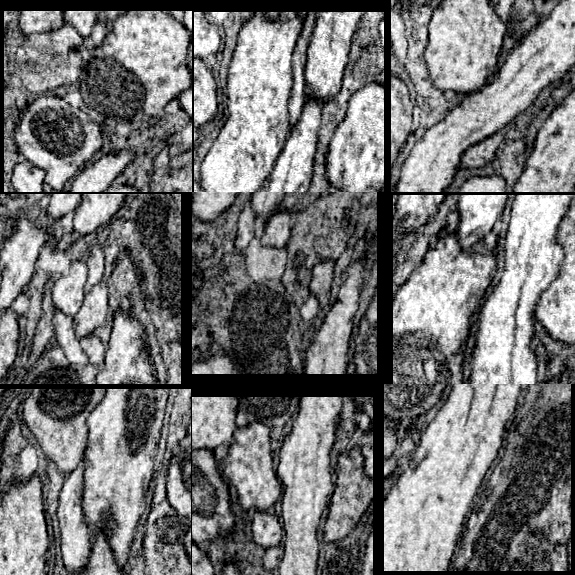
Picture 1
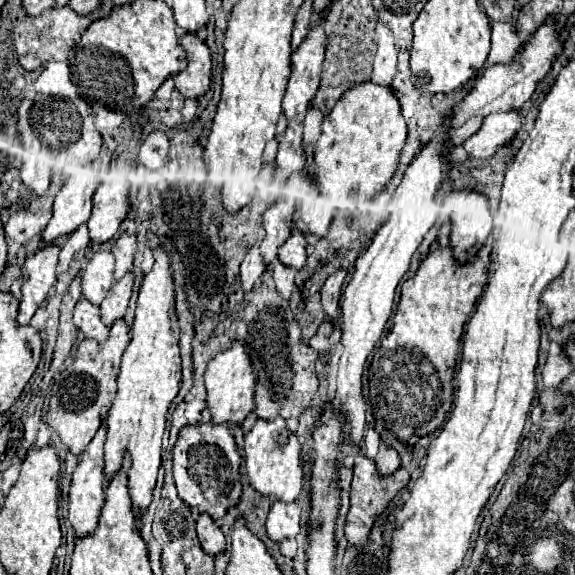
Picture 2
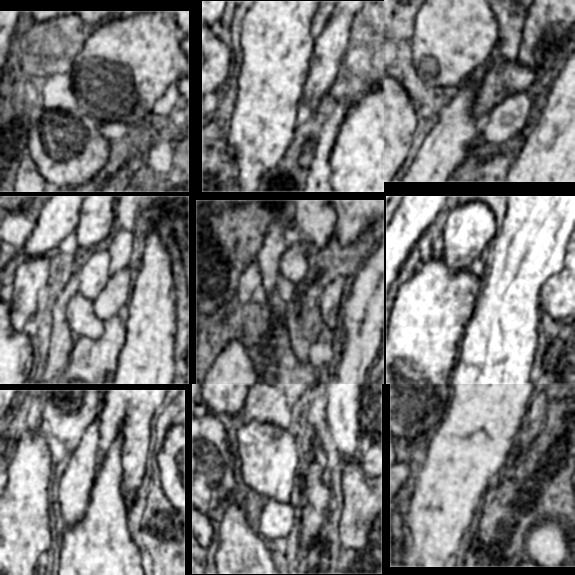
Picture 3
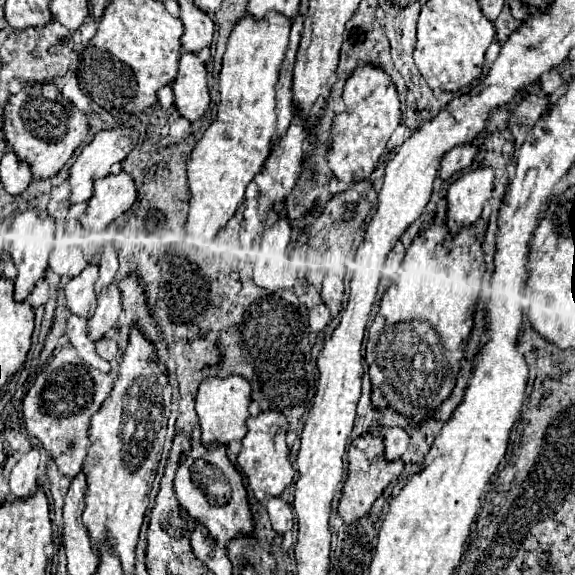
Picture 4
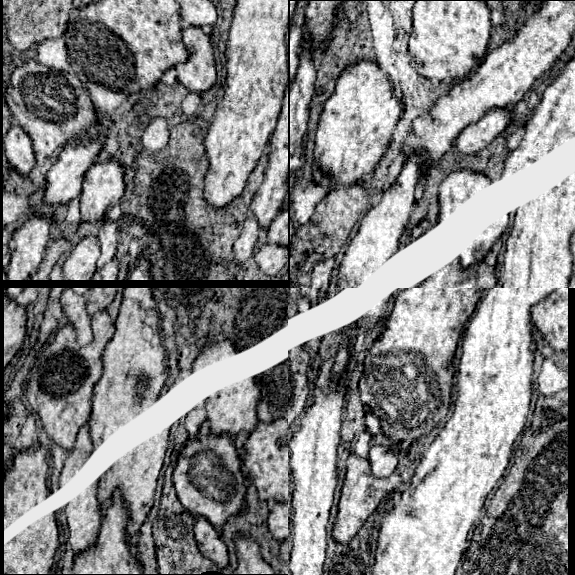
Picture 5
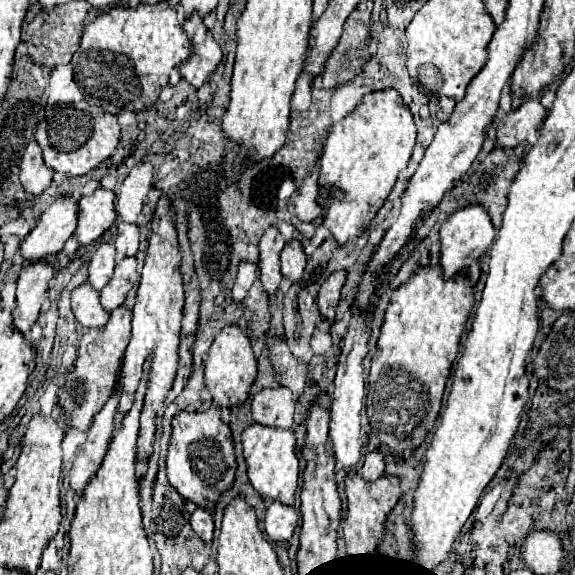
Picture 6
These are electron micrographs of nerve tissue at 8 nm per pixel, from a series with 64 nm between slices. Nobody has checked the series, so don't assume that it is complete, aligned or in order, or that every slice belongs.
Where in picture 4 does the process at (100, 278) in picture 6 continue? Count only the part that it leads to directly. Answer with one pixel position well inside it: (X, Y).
(81, 296)

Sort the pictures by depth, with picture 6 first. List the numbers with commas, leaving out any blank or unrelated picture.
6, 3, 2, 5, 1, 4

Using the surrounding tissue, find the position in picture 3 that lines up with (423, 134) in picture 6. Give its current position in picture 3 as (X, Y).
(423, 123)

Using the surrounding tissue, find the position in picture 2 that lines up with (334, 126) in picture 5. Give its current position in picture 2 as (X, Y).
(336, 139)

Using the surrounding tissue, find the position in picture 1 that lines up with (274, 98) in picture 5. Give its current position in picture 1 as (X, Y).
(278, 126)

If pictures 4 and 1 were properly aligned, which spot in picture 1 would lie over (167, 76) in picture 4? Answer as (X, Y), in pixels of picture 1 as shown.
(176, 87)

